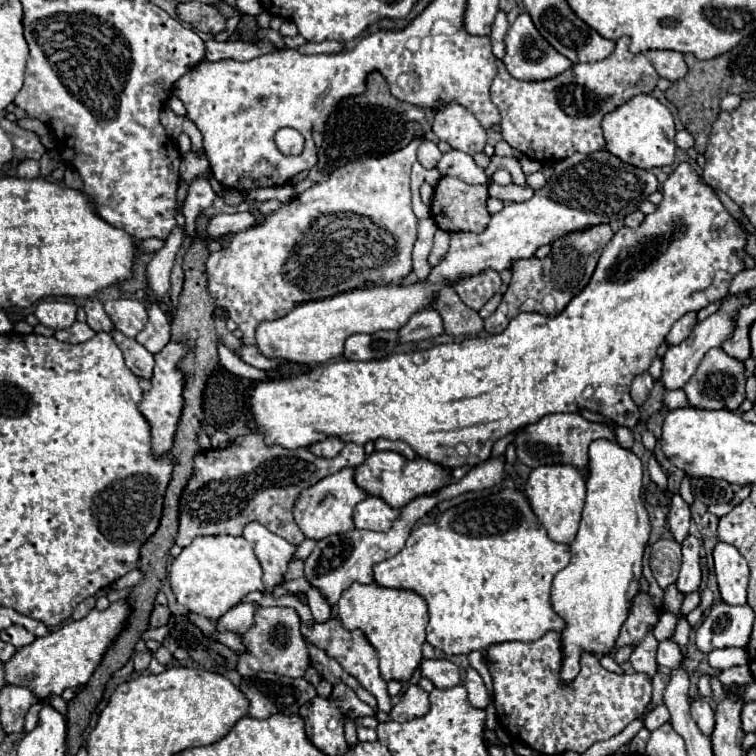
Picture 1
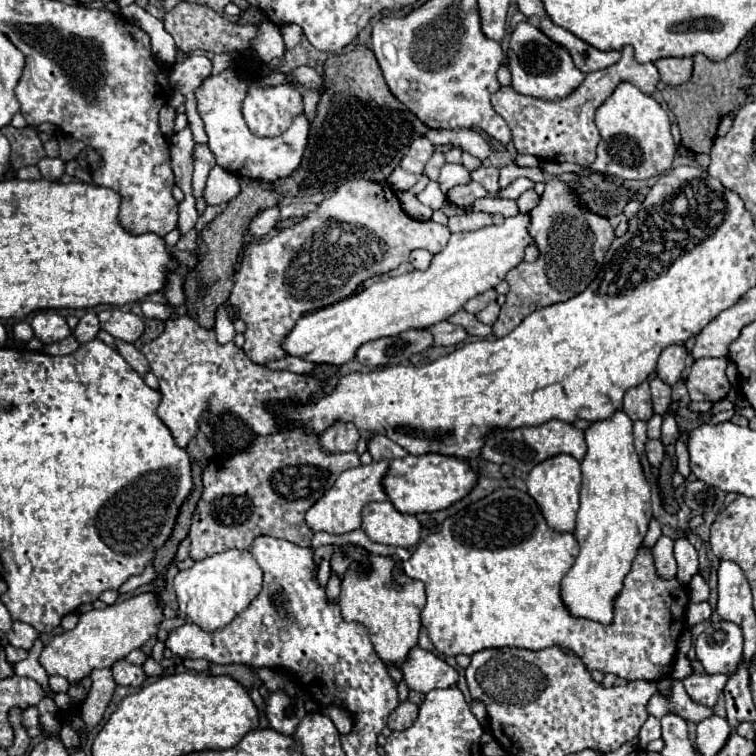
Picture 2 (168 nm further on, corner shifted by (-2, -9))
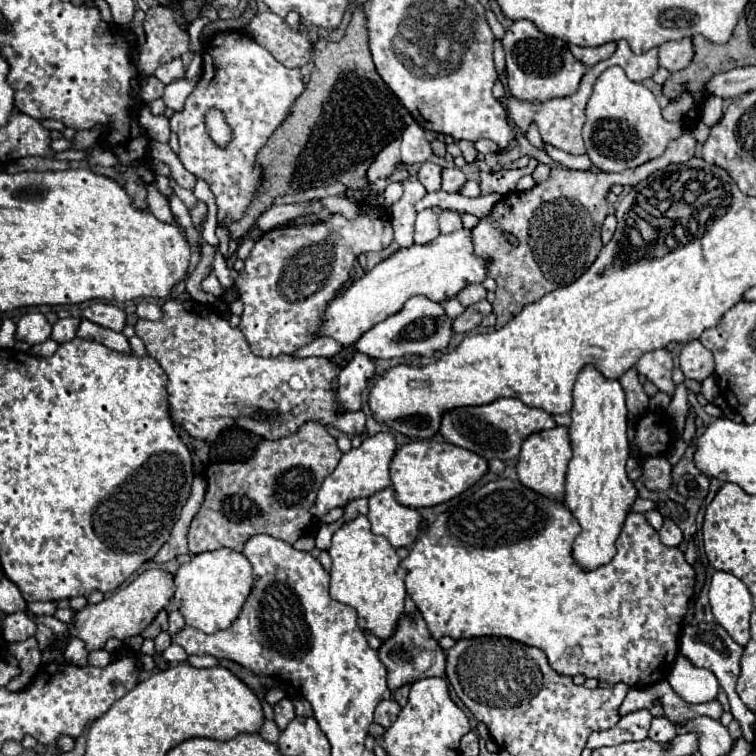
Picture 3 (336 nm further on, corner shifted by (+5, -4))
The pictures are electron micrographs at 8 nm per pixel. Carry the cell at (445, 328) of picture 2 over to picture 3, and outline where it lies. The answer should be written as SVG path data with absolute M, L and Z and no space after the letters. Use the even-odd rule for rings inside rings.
M480 300L480 302L468 306L464 310L464 314L454 320L454 332L470 332L470 330L478 328L482 318L488 316L490 312L492 312L492 306L488 300Z

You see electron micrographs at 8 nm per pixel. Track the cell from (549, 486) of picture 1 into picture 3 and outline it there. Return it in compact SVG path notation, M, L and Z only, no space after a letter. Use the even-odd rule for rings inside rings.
M554 426L550 430L540 430L530 434L522 442L522 450L518 456L518 478L524 482L524 486L540 492L540 494L552 494L552 498L564 498L564 480L566 480L566 464L568 458L572 458L572 448L568 442L568 428L566 426Z

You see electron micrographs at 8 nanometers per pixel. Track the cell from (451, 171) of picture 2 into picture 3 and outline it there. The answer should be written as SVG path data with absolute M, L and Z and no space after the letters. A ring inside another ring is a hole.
M424 162L418 168L418 180L424 184L424 188L428 192L436 192L436 190L440 190L440 172L442 172L440 166L436 166L432 162Z

